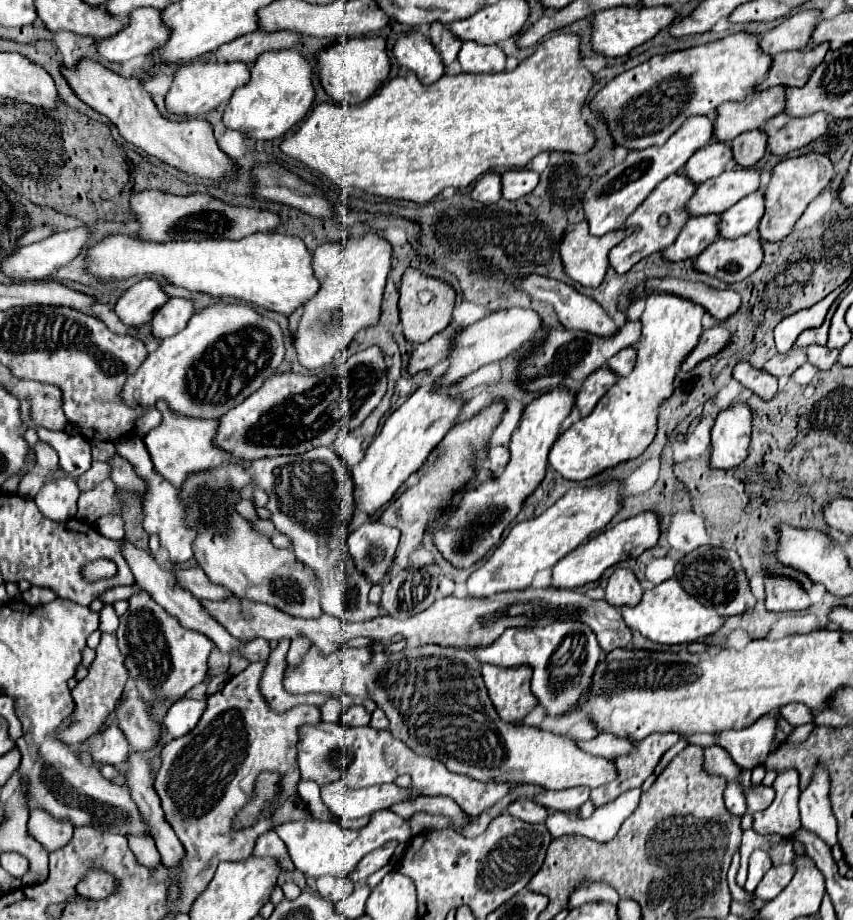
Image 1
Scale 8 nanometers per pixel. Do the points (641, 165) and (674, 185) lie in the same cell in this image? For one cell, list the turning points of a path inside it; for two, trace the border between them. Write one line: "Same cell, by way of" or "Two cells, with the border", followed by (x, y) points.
Two cells, with the border (622, 229), (625, 220), (635, 212), (645, 201), (645, 198), (648, 198), (649, 194), (662, 181), (665, 181), (665, 178), (679, 172)

